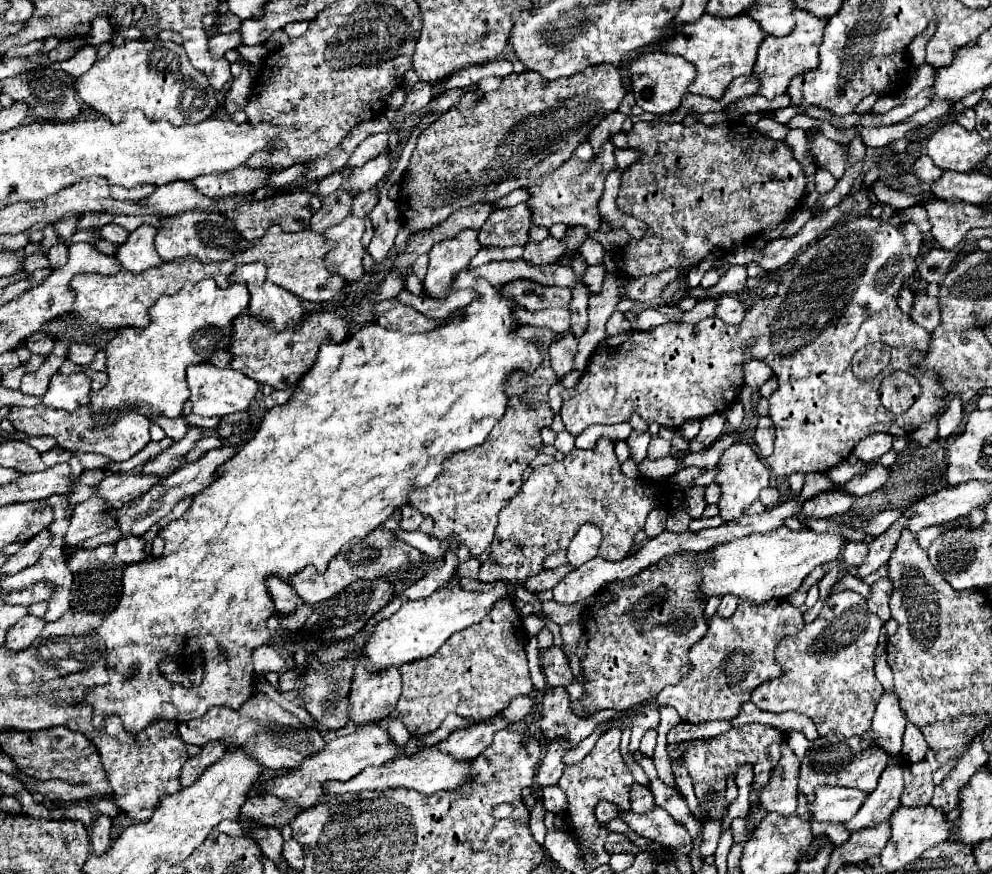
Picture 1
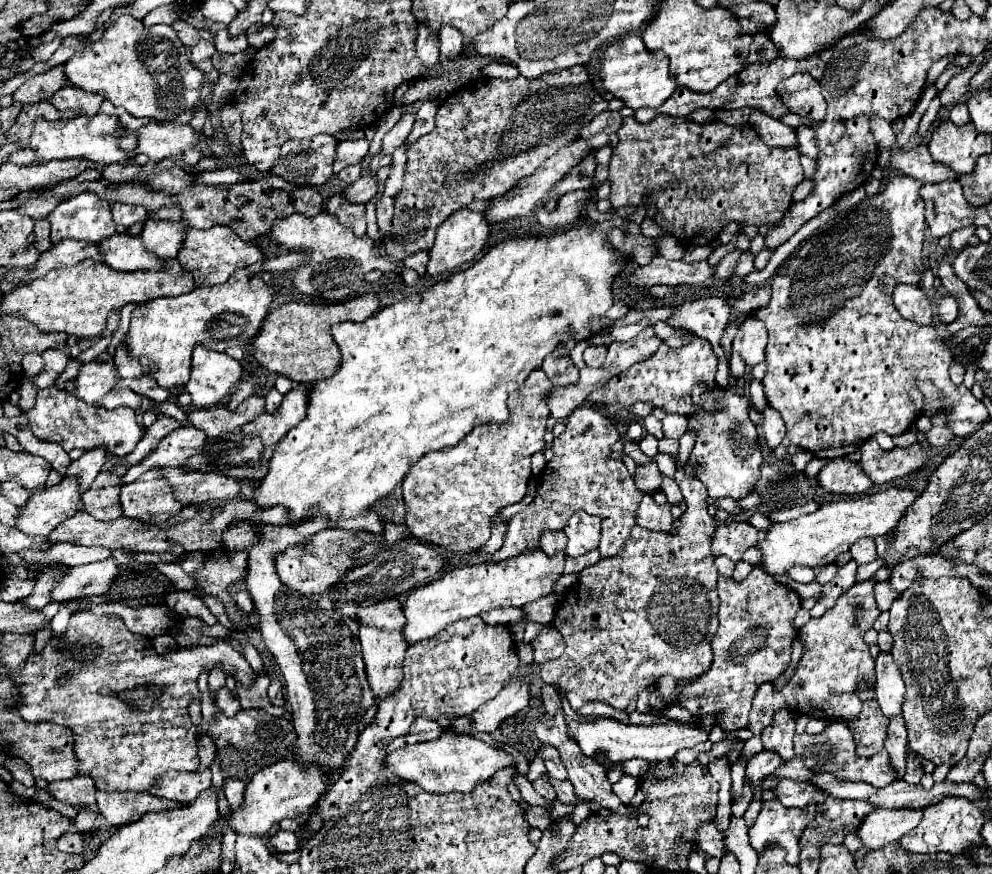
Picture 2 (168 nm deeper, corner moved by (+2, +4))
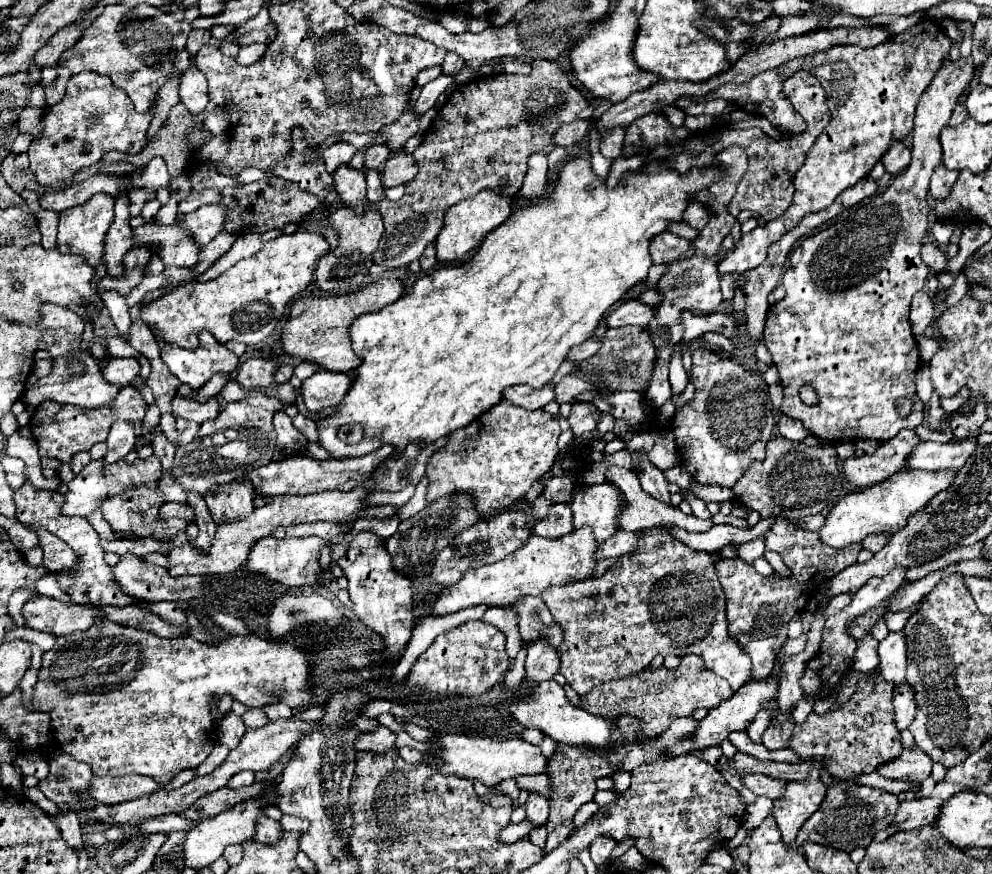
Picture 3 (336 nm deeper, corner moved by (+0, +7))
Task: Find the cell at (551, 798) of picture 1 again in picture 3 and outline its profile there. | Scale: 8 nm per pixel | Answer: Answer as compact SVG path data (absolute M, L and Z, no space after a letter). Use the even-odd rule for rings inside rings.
M592 800L592 802L586 802L586 804L584 804L584 806L580 806L580 810L576 812L574 824L576 824L576 826L582 826L582 824L584 824L592 814L596 814L598 810L600 810L600 806L598 806L594 800Z

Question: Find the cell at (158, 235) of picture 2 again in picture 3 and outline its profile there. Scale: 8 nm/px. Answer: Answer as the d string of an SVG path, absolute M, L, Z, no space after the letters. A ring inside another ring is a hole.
M208 204L208 206L200 206L190 214L184 214L174 224L182 230L188 230L192 234L192 240L196 240L198 246L206 246L222 230L224 218L226 218L224 206Z

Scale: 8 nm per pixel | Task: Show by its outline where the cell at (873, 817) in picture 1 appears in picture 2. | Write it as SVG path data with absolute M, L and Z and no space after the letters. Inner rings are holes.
M902 715L892 717L890 723L888 723L886 751L890 753L890 761L892 761L892 765L898 771L898 779L902 779L904 771L906 771L906 759L904 759L906 747L908 747L908 741L906 741L906 723L904 723L904 717Z

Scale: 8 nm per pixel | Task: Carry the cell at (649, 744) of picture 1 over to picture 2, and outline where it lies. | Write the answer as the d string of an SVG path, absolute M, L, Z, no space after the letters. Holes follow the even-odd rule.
M628 761L626 765L622 765L622 773L624 775L632 775L632 777L640 777L646 771L648 761Z

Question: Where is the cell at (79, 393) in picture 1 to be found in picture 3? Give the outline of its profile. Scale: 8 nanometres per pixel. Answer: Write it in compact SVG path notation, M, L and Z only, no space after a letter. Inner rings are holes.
M106 358L102 368L102 378L116 386L128 386L130 380L138 374L140 364L134 358Z

